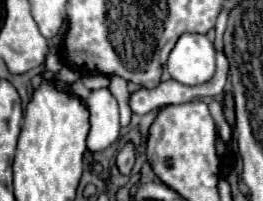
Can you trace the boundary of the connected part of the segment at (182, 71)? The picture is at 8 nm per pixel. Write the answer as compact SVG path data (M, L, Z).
M183 34L167 60L167 72L185 86L199 86L215 74L215 46L203 34Z

